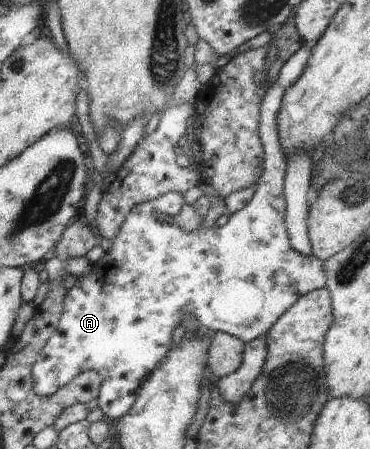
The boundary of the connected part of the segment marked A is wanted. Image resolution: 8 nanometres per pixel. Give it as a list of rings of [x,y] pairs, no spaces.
[[[302,44],[302,47],[286,60],[274,83],[269,85],[262,96],[258,122],[258,135],[264,156],[262,174],[248,204],[232,214],[222,227],[213,226],[210,229],[191,232],[183,231],[172,221],[185,203],[183,193],[171,191],[152,201],[134,206],[114,236],[111,250],[105,253],[104,258],[91,262],[90,272],[78,277],[77,283],[65,290],[64,311],[58,327],[32,366],[32,387],[39,396],[51,396],[82,372],[97,371],[102,378],[98,407],[101,408],[102,414],[117,420],[135,402],[141,381],[157,368],[159,361],[172,347],[172,332],[184,317],[195,317],[201,324],[201,329],[211,334],[221,331],[245,343],[251,342],[267,334],[279,317],[287,312],[300,296],[326,286],[324,260],[319,260],[313,254],[299,254],[291,248],[285,224],[286,158],[280,149],[276,121],[284,92],[301,76],[310,52],[311,49]]]

